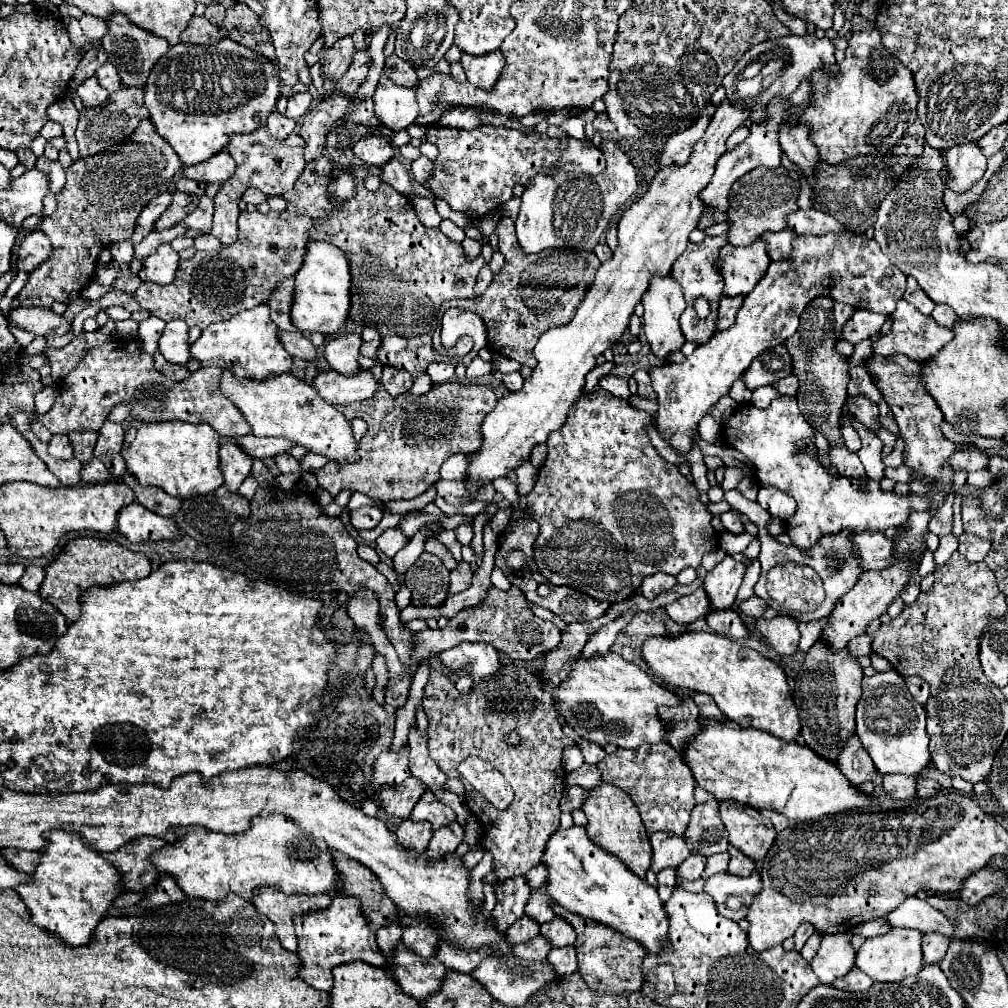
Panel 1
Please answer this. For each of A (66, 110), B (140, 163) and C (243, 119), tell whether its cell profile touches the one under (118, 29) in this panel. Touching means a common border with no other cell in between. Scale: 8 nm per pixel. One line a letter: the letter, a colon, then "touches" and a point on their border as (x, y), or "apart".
A: apart
B: apart
C: touches (154, 65)

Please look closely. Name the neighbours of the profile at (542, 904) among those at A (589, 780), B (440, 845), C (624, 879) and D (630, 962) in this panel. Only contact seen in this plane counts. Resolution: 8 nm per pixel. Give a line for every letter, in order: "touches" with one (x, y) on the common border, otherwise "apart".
A: apart
B: apart
C: touches (549, 894)
D: touches (554, 909)

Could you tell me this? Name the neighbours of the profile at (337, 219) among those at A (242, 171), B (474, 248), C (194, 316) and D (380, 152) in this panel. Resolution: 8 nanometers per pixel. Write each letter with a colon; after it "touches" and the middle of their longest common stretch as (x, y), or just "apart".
A: touches (296, 180)
B: touches (465, 254)
C: touches (309, 215)
D: touches (371, 165)

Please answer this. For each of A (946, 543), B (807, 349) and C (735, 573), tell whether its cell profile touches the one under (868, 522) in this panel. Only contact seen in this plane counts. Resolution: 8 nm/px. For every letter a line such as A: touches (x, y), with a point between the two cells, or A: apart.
A: apart
B: touches (804, 415)
C: apart

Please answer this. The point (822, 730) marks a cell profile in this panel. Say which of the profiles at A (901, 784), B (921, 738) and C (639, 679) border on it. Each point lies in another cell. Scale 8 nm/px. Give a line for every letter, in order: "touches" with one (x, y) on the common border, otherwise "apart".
A: apart
B: touches (856, 704)
C: apart

